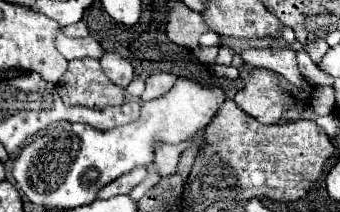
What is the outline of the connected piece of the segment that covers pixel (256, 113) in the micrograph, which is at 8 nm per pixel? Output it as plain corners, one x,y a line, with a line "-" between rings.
236,54
234,56
234,62
232,66
236,66
240,70
240,80
244,82
244,88
236,92
234,100
236,104
246,112
250,114
252,118
256,118
258,122
262,124
286,124
286,122
292,122
286,118
286,112
290,108
306,108
314,94
316,94
316,86
308,82
306,88
294,88
294,84
290,84
284,76
272,72
272,70
266,70
266,68
254,68
254,70
246,70
246,64
242,62
242,56

